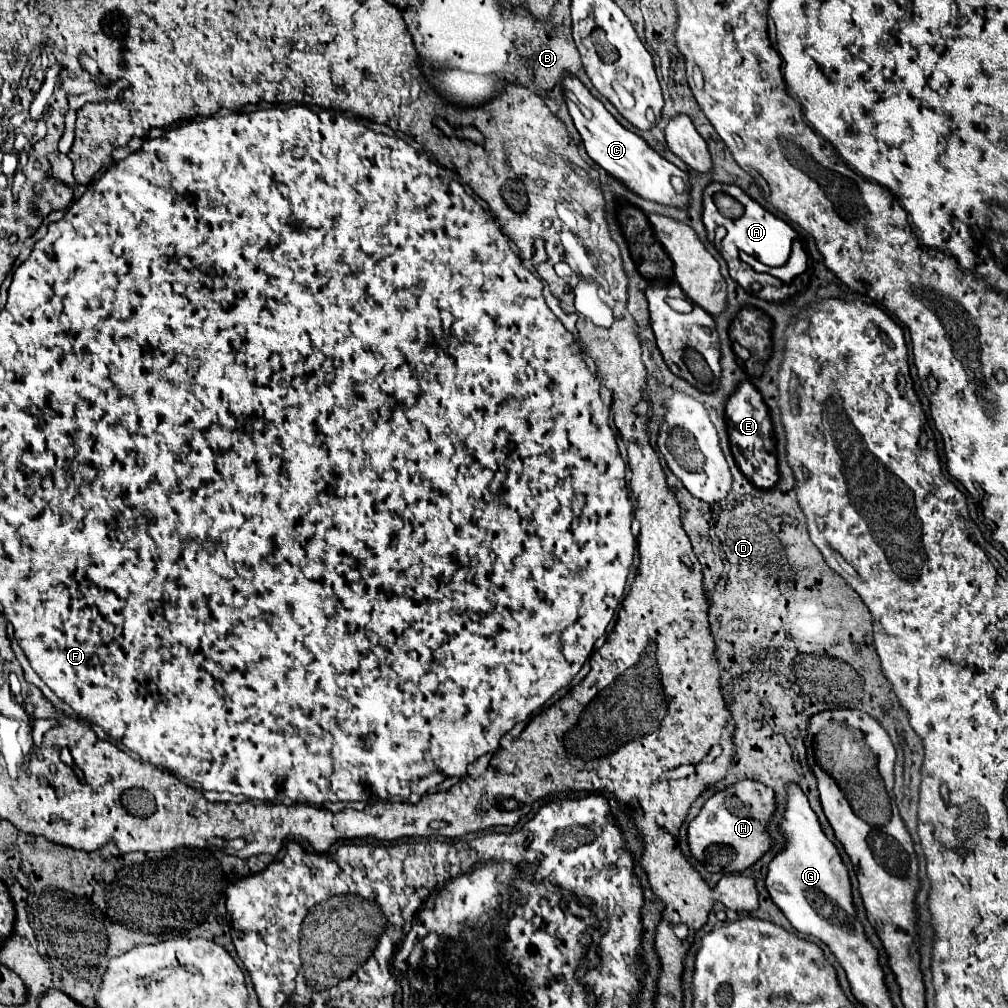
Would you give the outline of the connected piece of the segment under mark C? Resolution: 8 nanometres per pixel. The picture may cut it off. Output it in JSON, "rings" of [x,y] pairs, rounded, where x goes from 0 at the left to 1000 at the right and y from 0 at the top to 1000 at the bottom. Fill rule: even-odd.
{"rings":[[[562,73],[558,77],[558,83],[563,91],[560,91],[562,103],[563,103],[563,111],[571,123],[571,129],[575,131],[577,139],[579,139],[579,147],[583,151],[583,155],[597,165],[603,173],[607,173],[609,177],[613,177],[615,181],[619,181],[625,188],[629,188],[631,192],[635,192],[641,198],[649,198],[655,202],[667,202],[667,204],[679,204],[681,194],[673,192],[669,188],[669,185],[665,183],[667,175],[675,175],[675,177],[683,177],[683,173],[679,173],[675,167],[671,167],[669,163],[665,163],[661,157],[657,157],[655,153],[651,153],[639,137],[635,137],[633,133],[629,133],[627,129],[619,127],[603,109],[601,105],[589,97],[585,93],[585,89],[573,81],[571,75]]]}

